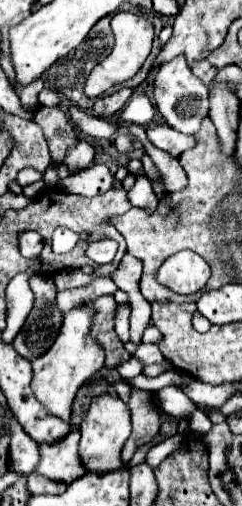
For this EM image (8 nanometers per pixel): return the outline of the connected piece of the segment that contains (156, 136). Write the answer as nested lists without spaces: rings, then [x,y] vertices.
[[[151,123],[145,131],[147,131],[147,139],[155,147],[171,153],[173,157],[179,157],[183,151],[195,147],[195,143],[197,143],[197,139],[193,135],[183,135],[183,133],[175,131],[175,129],[171,129],[169,125]]]

